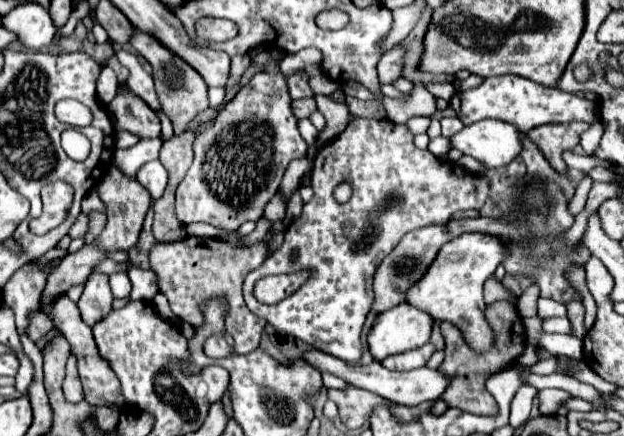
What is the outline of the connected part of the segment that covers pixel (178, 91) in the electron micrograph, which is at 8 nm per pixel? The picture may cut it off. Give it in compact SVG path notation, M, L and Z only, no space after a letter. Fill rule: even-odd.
M136 31L130 45L152 65L154 69L154 83L156 83L156 95L160 97L160 105L162 105L162 111L170 117L172 121L172 129L174 129L174 135L182 135L188 127L188 123L200 115L202 111L208 109L208 85L202 81L202 79L196 79L196 71L184 63L180 57L176 57L172 51L168 51L166 47L162 47L154 37L142 33L142 31Z

